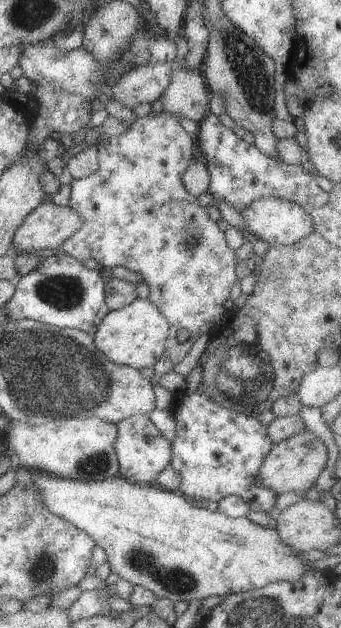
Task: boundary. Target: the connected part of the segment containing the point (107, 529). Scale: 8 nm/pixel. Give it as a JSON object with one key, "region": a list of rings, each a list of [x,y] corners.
{"region":[[[19,471],[19,479],[34,485],[42,497],[46,508],[75,524],[90,535],[108,556],[112,571],[133,585],[142,586],[158,598],[167,598],[173,603],[190,602],[220,595],[227,596],[240,591],[249,591],[273,583],[285,581],[293,583],[303,577],[306,570],[301,552],[283,545],[276,530],[263,528],[247,517],[229,517],[220,511],[193,506],[192,500],[181,492],[169,491],[162,487],[131,483],[117,476],[104,482],[89,483],[51,477],[48,475]]]}

